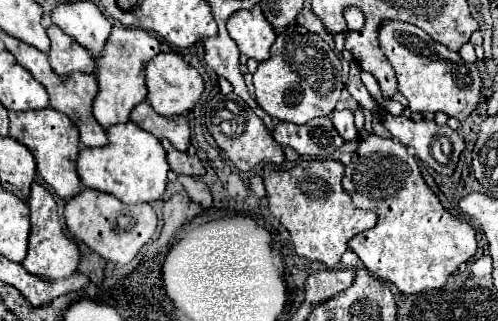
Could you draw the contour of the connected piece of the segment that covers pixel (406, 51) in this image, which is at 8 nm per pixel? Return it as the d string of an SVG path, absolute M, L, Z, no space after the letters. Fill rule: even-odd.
M384 22L380 28L380 46L392 60L398 78L398 90L408 98L410 110L416 114L444 112L456 120L466 120L482 98L482 76L474 64L462 62L460 54L452 54L446 46L434 42L424 30L408 22Z

